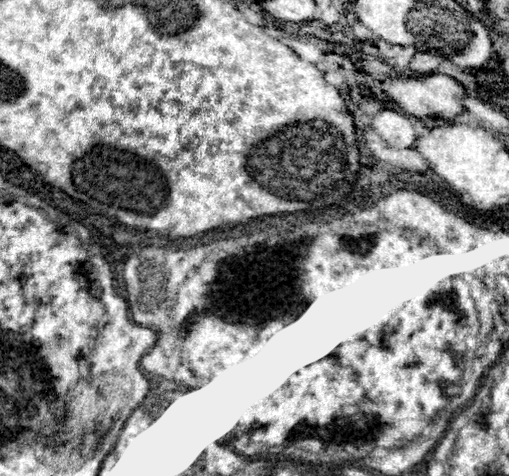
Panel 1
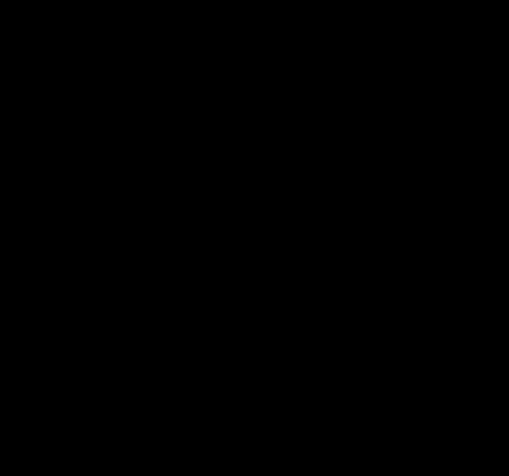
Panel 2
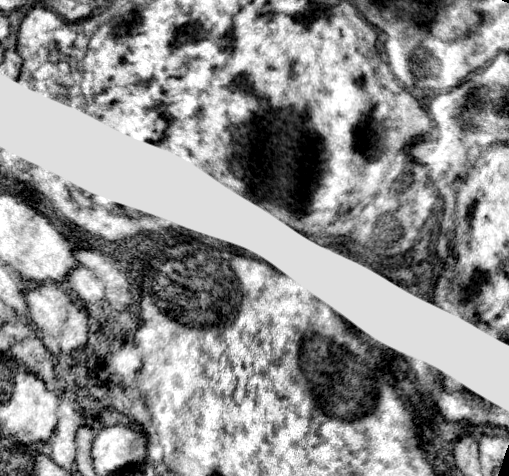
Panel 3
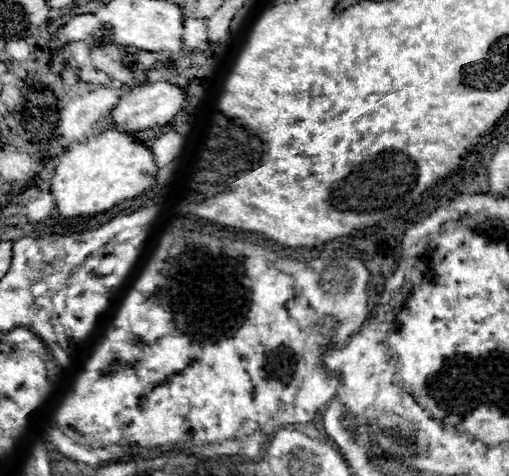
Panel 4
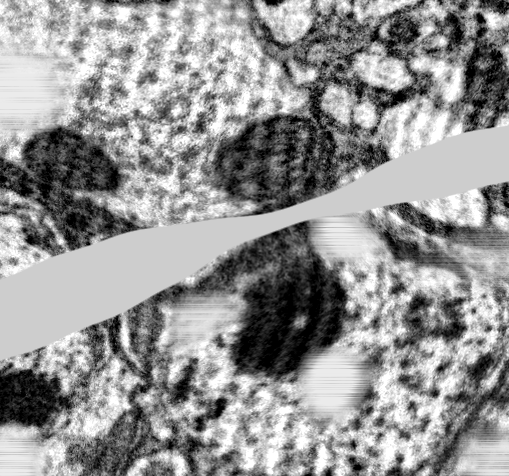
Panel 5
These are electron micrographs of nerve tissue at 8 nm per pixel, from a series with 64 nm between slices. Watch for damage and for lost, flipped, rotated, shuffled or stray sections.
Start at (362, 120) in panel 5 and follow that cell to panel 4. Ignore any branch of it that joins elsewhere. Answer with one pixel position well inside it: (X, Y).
(93, 179)

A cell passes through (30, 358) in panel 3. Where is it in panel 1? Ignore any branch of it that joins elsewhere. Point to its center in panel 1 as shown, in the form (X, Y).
(395, 56)

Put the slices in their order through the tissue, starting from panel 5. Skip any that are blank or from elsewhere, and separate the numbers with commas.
5, 4, 3, 1

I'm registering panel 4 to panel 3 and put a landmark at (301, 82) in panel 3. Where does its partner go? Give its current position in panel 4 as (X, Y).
(202, 363)

